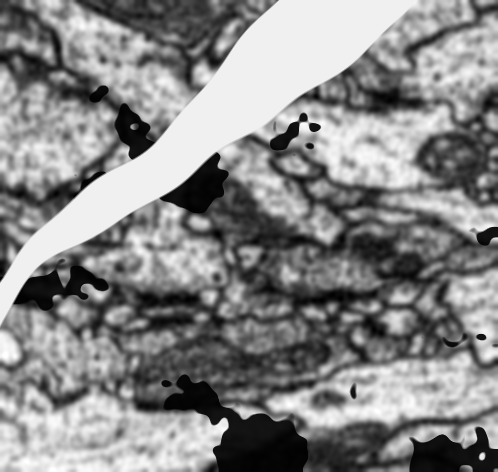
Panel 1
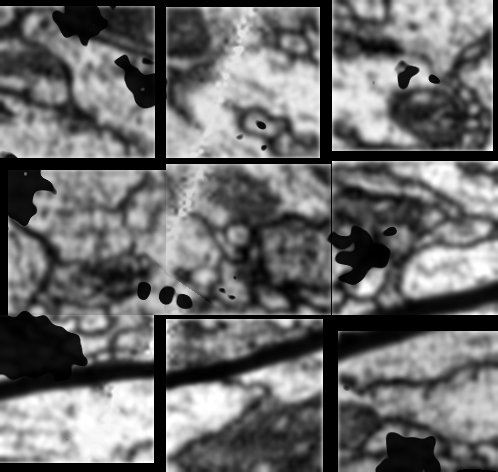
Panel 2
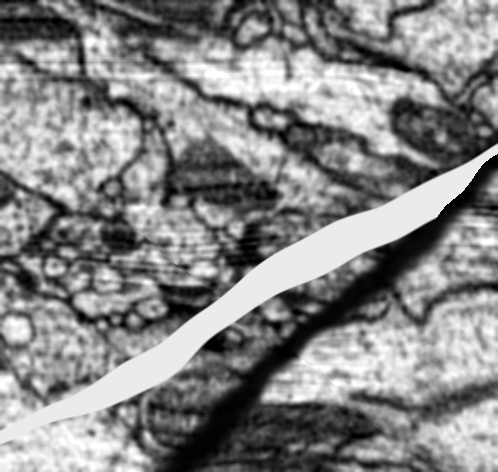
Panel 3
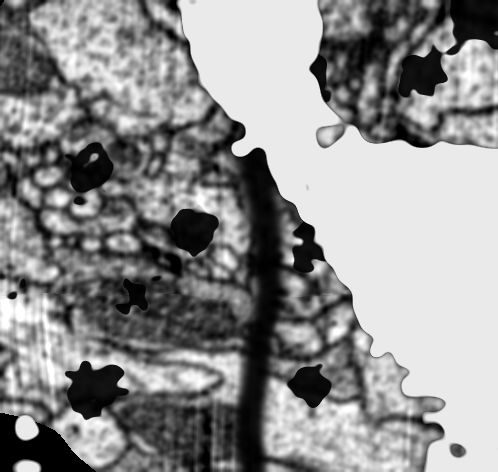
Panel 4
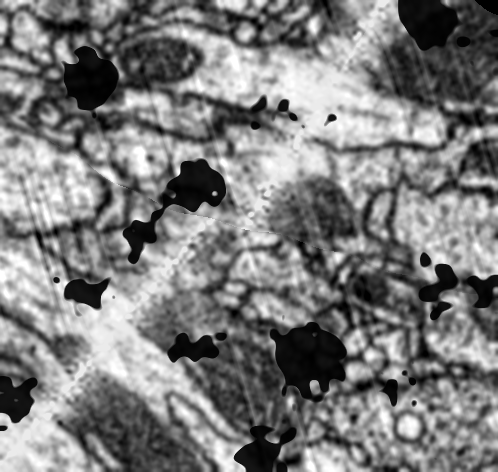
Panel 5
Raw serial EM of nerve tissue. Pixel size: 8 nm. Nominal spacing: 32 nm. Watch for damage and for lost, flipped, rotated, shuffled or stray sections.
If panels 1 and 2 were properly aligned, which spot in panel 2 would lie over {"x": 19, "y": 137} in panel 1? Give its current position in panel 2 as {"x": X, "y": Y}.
{"x": 71, "y": 206}

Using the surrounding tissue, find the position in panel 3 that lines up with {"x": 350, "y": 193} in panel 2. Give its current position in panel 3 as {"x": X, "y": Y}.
{"x": 349, "y": 193}

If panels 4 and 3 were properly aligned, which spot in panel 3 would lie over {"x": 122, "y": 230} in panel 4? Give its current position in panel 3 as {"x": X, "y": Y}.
{"x": 147, "y": 296}

